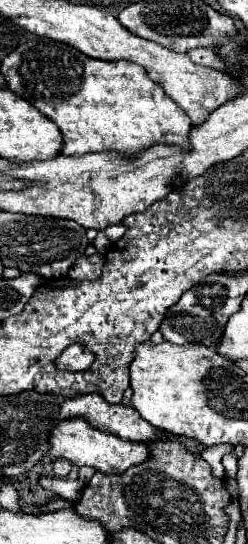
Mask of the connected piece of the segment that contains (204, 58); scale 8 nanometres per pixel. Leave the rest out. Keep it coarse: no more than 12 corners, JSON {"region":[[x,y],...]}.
{"region":[[191,49],[187,55],[197,65],[223,69],[213,49]]}

